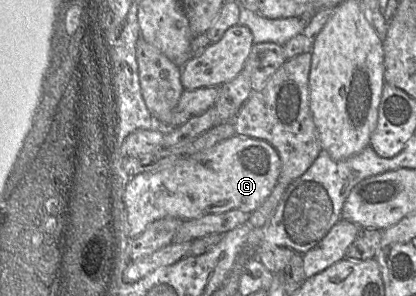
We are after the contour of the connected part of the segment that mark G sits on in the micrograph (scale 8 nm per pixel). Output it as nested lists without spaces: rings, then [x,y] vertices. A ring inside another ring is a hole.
[[[233,135],[167,169],[130,177],[124,192],[129,238],[139,236],[150,223],[165,217],[190,220],[234,209],[251,214],[270,196],[280,172],[279,154],[270,143]]]

